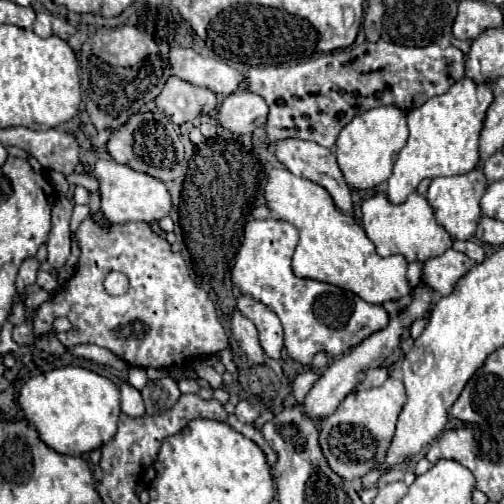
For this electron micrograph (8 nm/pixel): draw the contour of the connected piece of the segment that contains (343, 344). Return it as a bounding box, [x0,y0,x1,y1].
[232,219,390,365]

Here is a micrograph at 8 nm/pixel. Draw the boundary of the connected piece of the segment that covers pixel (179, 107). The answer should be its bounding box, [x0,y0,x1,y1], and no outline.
[154,77,218,125]

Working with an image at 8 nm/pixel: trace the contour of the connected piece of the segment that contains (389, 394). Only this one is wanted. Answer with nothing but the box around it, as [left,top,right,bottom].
[320,377,404,479]

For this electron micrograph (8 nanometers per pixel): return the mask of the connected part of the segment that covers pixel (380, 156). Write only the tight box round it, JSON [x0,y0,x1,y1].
[336,107,408,189]

